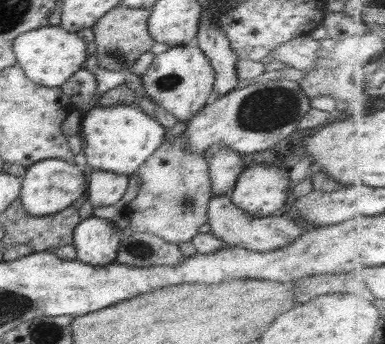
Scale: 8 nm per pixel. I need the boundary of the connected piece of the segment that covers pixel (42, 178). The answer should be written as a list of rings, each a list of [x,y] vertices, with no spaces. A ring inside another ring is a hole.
[[[49,158],[31,164],[21,177],[22,182],[17,200],[29,216],[57,214],[57,212],[65,210],[67,206],[72,206],[71,204],[85,192],[85,178],[82,172],[82,168],[57,158]]]

